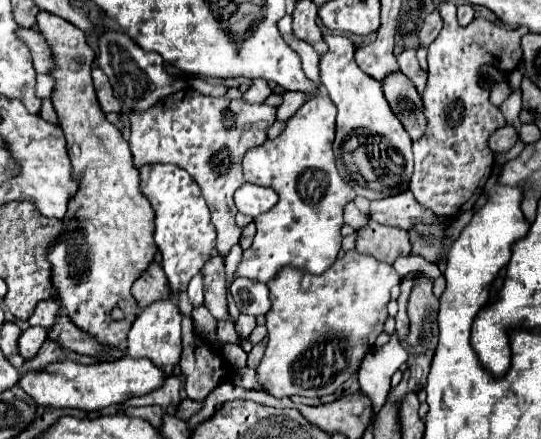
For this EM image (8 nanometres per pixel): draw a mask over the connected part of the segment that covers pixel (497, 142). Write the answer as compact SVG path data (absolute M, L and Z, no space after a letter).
M511 125L497 129L487 141L487 145L493 153L507 153L515 143L517 143L517 131Z

